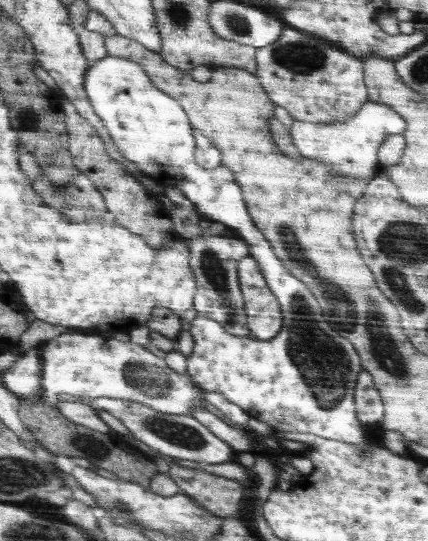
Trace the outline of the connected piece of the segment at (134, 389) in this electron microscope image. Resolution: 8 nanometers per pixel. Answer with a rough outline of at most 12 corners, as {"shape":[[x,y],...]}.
{"shape":[[63,333],[42,394],[113,397],[193,416],[202,389],[144,346]]}

